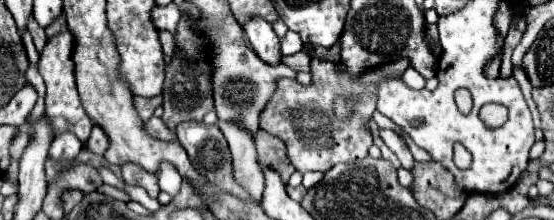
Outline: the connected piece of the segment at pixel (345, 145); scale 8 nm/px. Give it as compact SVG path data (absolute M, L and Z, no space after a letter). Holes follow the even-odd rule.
M313 58L310 63L311 86L301 86L297 80L291 80L291 78L279 78L275 92L271 94L265 108L261 110L259 128L285 142L287 156L299 172L309 172L309 170L327 172L339 162L363 160L367 156L367 150L373 146L373 138L367 128L367 122L375 112L377 80L387 72L403 74L405 68L409 68L409 62L397 60L391 64L367 70L359 76L351 76L341 64ZM337 96L359 98L359 110L355 110L351 118L339 120L333 112L333 102Z

